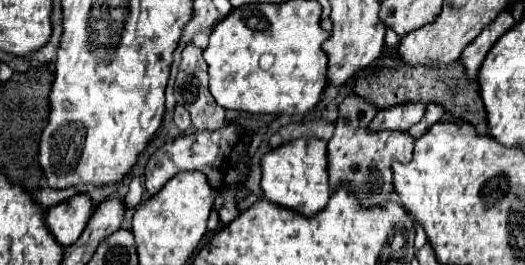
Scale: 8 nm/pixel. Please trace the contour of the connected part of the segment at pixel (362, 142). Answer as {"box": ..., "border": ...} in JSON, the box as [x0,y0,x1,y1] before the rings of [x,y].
{"box":[327,94,415,206],"border":[[[349,94],[343,104],[339,106],[339,118],[335,122],[335,132],[331,140],[327,142],[327,154],[329,154],[329,178],[331,188],[335,190],[341,182],[349,182],[363,206],[375,206],[385,204],[387,194],[391,190],[393,182],[393,160],[409,162],[415,146],[415,138],[409,132],[399,130],[383,130],[373,132],[369,130],[371,120],[379,112],[379,106],[369,102],[367,98],[361,98],[357,94]]]}

